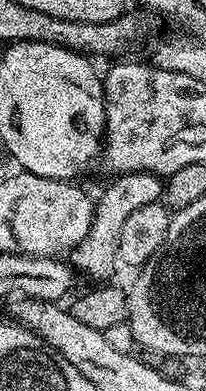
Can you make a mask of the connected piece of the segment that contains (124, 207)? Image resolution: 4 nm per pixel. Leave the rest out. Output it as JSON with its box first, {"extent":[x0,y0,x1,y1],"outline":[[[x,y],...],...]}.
{"extent":[71,172,163,282],"outline":[[[122,172],[114,180],[117,181],[101,197],[96,197],[91,230],[71,253],[72,267],[80,275],[82,272],[90,276],[93,282],[108,281],[105,279],[119,268],[119,234],[123,234],[123,222],[127,222],[127,214],[131,214],[131,210],[139,210],[139,206],[156,204],[163,196],[162,177],[154,172]]]}

